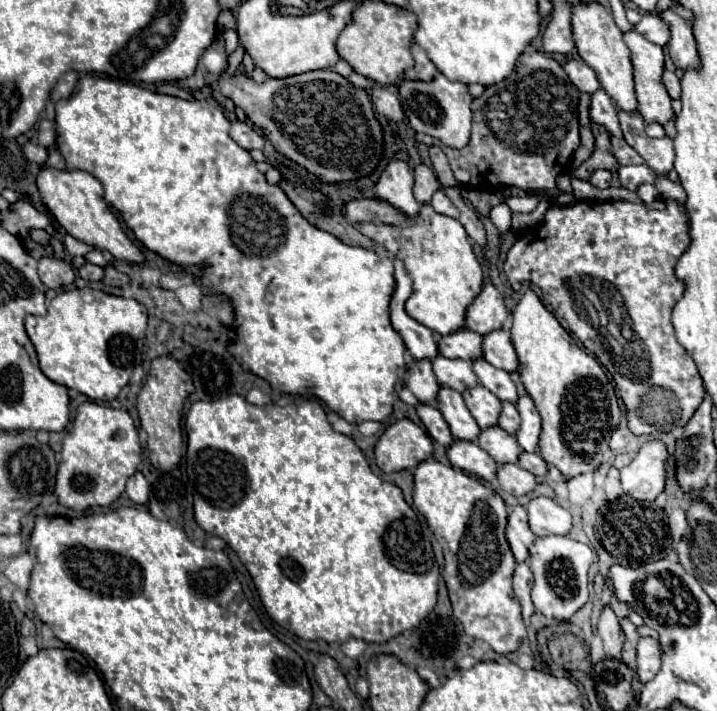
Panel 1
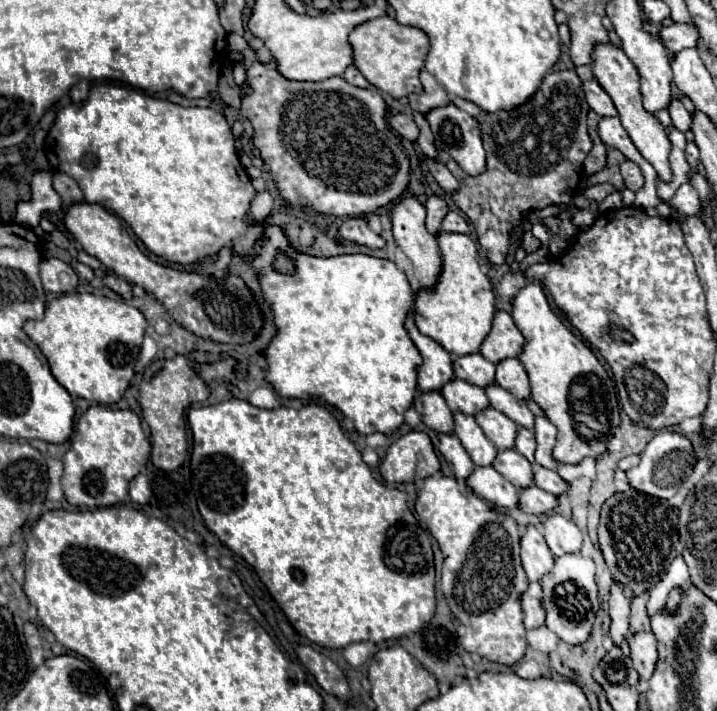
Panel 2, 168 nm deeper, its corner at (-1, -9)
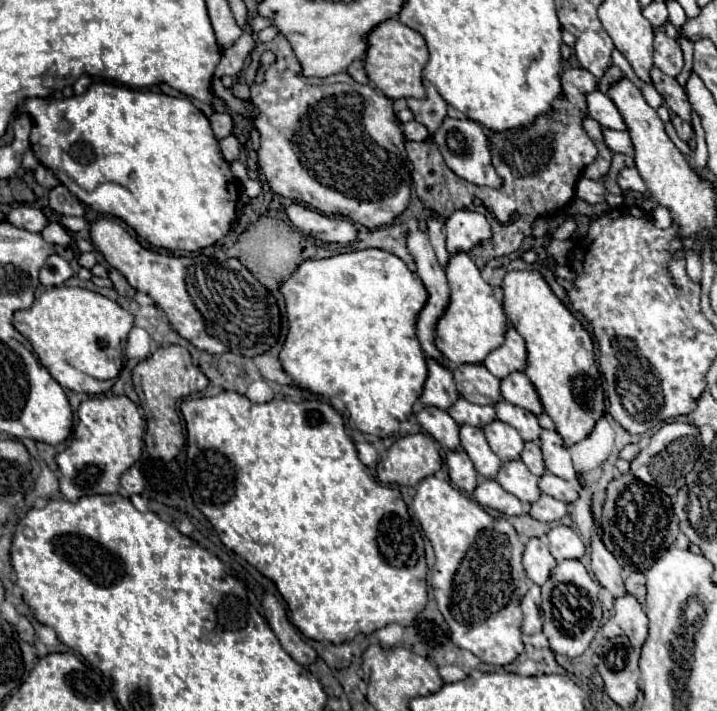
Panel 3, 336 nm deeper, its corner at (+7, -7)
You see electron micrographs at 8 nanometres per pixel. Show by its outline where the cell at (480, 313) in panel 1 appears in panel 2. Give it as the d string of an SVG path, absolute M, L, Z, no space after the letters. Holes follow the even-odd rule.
M496 310L492 318L492 328L480 346L480 354L486 356L486 360L498 364L498 360L510 356L516 358L518 352L522 350L522 344L524 336L518 332L512 316L502 310Z

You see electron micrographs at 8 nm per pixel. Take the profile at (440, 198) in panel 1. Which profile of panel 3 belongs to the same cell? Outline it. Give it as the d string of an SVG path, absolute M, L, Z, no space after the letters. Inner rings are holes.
M458 210L446 220L446 248L450 254L466 252L470 254L476 246L484 240L490 240L490 224L484 214L480 212L466 212Z

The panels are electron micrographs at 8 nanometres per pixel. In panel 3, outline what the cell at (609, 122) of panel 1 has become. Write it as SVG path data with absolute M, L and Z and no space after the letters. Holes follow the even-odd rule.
M604 130L604 142L612 152L620 154L632 154L632 140L628 132L618 132L618 130Z

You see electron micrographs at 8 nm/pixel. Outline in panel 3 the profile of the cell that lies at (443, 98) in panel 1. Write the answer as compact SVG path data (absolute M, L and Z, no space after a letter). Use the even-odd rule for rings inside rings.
M444 118L444 124L436 130L434 142L438 144L448 168L458 174L460 178L468 180L470 184L478 186L490 186L490 188L500 188L502 178L496 174L492 162L490 162L490 148L488 148L488 138L484 134L484 128L476 122L466 120L456 120L456 118Z

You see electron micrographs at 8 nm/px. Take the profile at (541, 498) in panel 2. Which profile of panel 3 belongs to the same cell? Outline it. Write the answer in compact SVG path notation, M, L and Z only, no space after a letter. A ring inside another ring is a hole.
M546 494L538 502L534 502L530 508L532 518L536 518L540 522L548 522L548 524L558 522L566 514L568 514L568 506L564 502L558 502L558 500L546 496Z

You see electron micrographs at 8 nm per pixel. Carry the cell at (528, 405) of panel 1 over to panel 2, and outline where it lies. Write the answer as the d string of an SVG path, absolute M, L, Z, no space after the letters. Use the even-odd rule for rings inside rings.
M538 416L536 422L534 422L534 436L536 436L536 452L534 452L534 460L536 464L544 466L544 468L550 468L550 470L556 470L560 464L552 460L550 452L556 444L556 428L554 424L546 418L546 416Z

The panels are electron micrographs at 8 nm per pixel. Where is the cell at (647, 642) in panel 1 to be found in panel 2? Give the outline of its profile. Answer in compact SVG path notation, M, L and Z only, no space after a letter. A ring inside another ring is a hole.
M640 632L634 634L630 640L630 658L634 662L636 672L640 674L640 680L650 680L656 662L658 662L658 644L652 632Z

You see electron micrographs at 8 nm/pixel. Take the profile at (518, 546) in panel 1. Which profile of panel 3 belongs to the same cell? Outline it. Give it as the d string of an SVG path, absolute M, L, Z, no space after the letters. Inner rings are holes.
M530 538L530 542L526 544L526 550L524 550L522 564L524 564L524 570L526 570L526 578L530 582L542 586L550 578L552 568L556 566L556 560L550 554L550 548L544 540Z

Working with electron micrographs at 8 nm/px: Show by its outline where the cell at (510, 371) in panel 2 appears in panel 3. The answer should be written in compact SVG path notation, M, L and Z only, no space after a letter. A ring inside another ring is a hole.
M510 374L510 378L504 378L502 380L502 398L536 416L540 416L544 412L540 396L526 374Z

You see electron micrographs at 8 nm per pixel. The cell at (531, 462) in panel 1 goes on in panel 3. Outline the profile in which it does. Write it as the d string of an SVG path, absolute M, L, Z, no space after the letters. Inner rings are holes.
M546 472L542 478L540 478L540 490L560 502L566 502L566 504L572 504L574 500L578 500L578 490L572 482L566 482L550 472Z

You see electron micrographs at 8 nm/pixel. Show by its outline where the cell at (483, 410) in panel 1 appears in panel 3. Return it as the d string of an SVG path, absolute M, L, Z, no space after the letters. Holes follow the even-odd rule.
M494 420L488 426L484 426L482 432L486 434L486 440L488 440L492 452L502 462L512 462L512 460L520 458L520 454L524 450L524 440L518 434L518 430L514 430L510 424Z

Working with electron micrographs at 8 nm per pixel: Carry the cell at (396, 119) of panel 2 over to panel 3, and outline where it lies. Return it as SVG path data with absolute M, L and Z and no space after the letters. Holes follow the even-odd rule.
M416 120L402 124L402 128L404 128L404 134L406 134L406 140L424 142L424 140L428 140L428 138L430 138L430 134L428 134L426 126L422 126L422 124L420 124L420 122L416 122Z

